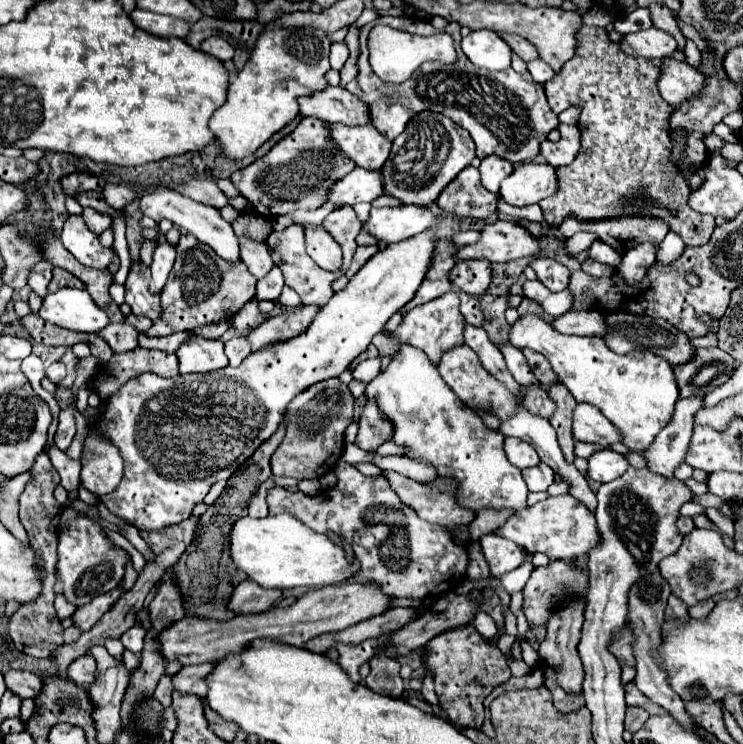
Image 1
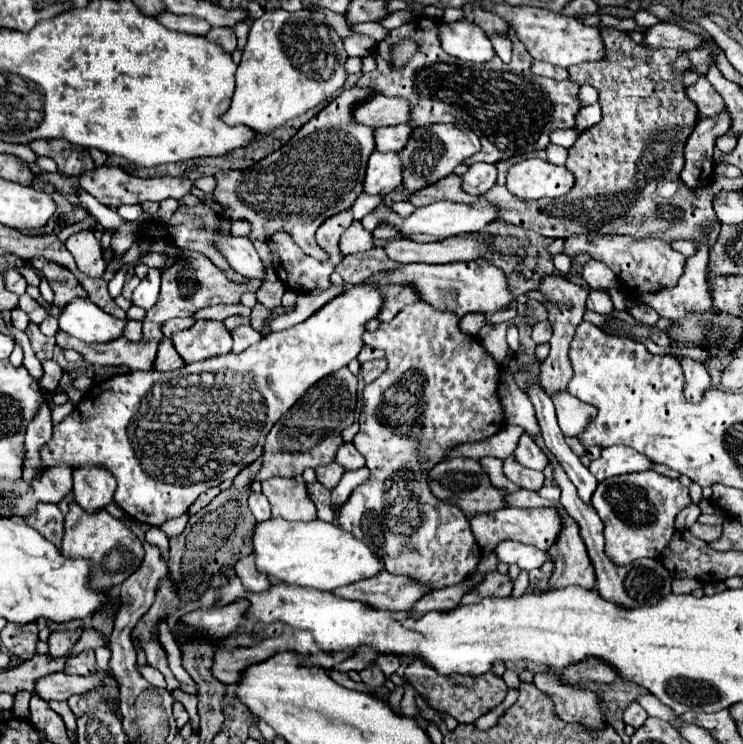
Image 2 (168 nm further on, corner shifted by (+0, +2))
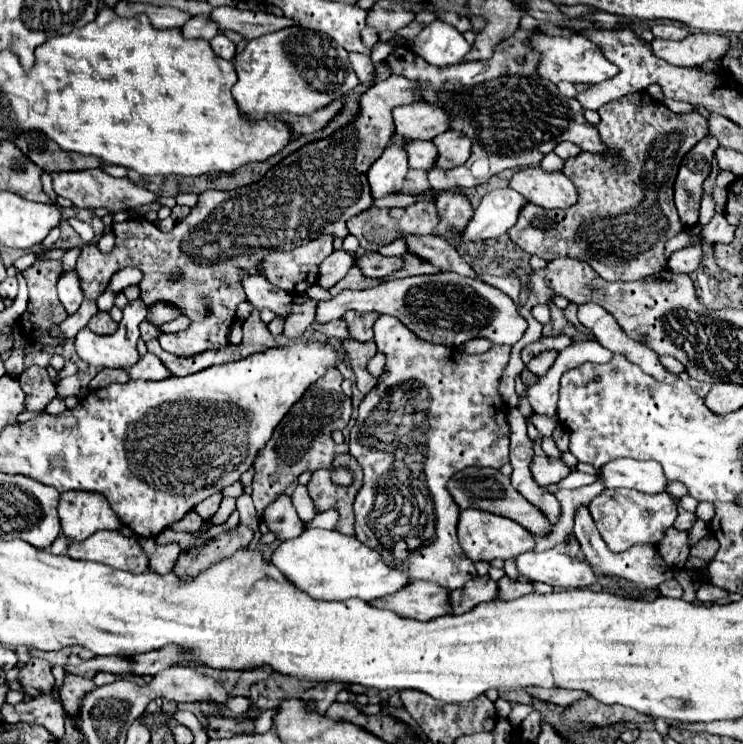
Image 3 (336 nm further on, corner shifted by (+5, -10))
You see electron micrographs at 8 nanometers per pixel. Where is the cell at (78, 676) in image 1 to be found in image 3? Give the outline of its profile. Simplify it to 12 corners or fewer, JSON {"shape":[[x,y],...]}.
{"shape":[[68,674],[60,686],[60,700],[74,708],[96,684]]}

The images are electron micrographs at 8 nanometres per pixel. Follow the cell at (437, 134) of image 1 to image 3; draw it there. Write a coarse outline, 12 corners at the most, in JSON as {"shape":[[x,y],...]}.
{"shape":[[448,130],[432,140],[432,168],[456,168],[470,158],[468,136]]}

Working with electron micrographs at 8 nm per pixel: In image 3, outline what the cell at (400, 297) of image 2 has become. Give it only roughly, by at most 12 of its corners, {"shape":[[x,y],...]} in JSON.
{"shape":[[376,312],[344,314],[350,334],[358,342],[374,338]]}

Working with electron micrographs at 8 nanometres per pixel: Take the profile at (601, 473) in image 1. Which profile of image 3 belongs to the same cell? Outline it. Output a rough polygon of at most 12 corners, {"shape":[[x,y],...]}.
{"shape":[[618,458],[600,468],[606,488],[664,492],[654,460]]}

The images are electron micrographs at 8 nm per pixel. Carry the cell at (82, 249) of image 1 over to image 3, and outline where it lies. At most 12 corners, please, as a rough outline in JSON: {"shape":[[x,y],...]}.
{"shape":[[76,270],[58,280],[58,298],[68,314],[84,300],[82,280]]}

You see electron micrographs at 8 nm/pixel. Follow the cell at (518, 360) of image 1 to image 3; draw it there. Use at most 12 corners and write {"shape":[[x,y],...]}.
{"shape":[[586,506],[576,508],[574,536],[596,574],[656,588],[672,568],[642,544],[608,552]]}

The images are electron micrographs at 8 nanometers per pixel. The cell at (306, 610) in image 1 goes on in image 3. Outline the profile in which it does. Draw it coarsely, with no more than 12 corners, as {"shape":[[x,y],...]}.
{"shape":[[424,580],[368,604],[402,618],[450,612],[448,590]]}

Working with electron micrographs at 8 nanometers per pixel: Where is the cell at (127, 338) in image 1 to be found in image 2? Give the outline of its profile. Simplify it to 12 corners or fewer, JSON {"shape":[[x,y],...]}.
{"shape":[[129,320],[125,326],[127,340],[137,342],[143,336],[141,322]]}

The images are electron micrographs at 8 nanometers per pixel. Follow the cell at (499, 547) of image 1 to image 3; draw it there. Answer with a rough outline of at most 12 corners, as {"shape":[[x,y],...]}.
{"shape":[[562,550],[516,556],[518,572],[554,588],[596,582],[584,560]]}

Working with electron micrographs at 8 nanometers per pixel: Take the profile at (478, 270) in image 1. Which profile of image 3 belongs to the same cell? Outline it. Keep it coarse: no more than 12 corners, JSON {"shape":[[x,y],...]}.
{"shape":[[454,272],[388,280],[318,302],[394,316],[450,348],[512,346],[528,326],[510,296]]}

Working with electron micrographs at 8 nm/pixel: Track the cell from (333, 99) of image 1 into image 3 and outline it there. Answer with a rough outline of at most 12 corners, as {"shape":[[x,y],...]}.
{"shape":[[430,104],[392,110],[396,136],[432,140],[448,116]]}

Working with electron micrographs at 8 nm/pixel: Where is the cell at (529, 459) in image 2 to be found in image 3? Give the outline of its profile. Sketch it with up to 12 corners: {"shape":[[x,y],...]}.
{"shape":[[534,456],[530,472],[540,486],[558,484],[568,476],[564,462]]}

